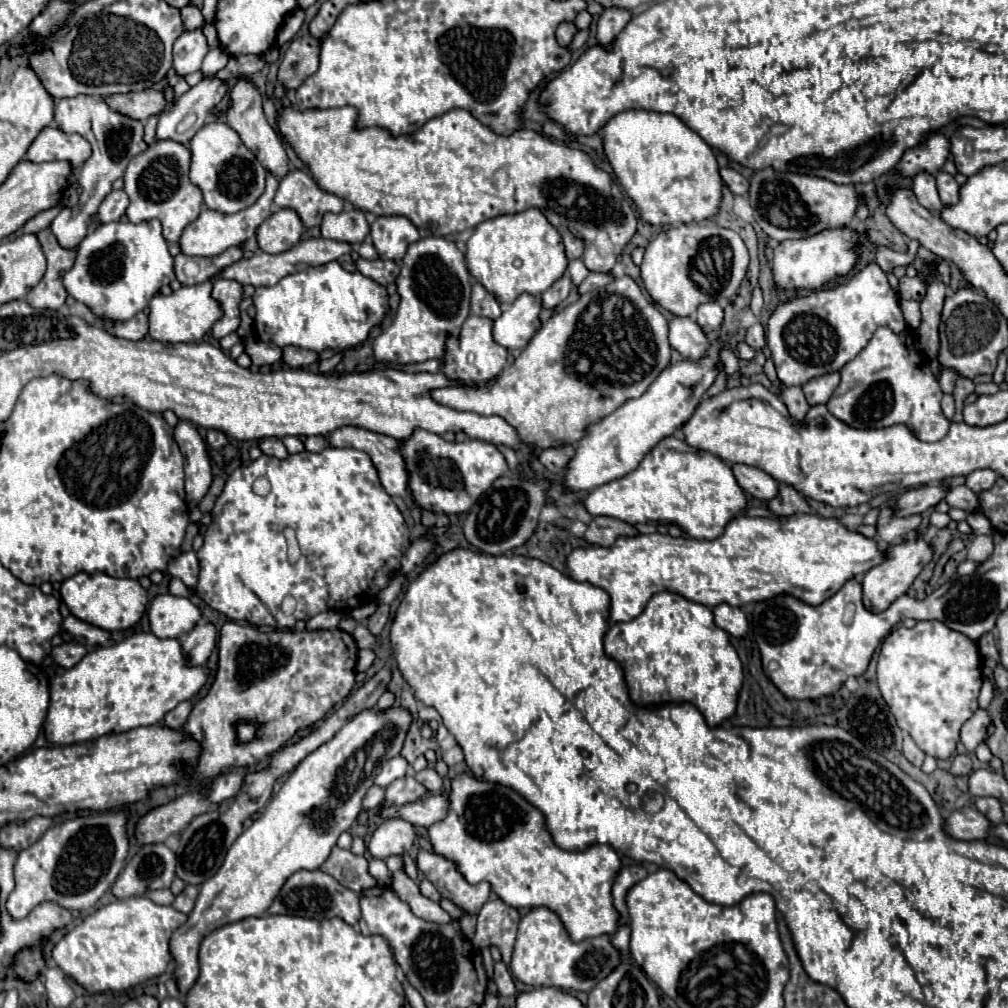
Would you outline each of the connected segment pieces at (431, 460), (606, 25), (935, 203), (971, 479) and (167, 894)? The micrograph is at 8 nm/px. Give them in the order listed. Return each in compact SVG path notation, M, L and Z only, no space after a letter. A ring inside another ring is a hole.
M416 428L410 438L402 440L400 454L408 470L408 492L412 494L416 506L430 512L468 512L474 502L494 484L494 480L508 470L504 456L494 444L474 438L464 442L446 442L442 436L424 428Z
M606 8L598 20L598 34L596 40L602 48L610 50L616 36L626 28L630 20L630 12L622 10L622 8Z
M918 172L912 180L912 190L918 198L918 202L928 208L930 212L940 212L942 208L942 202L938 198L938 192L936 192L936 182L934 182L934 176L928 174L928 172Z
M982 468L982 470L976 470L966 476L966 486L976 494L992 488L994 482L996 482L996 472L992 472L990 468Z
M152 890L152 892L144 892L144 896L154 900L156 904L172 904L172 900L174 900L170 890Z

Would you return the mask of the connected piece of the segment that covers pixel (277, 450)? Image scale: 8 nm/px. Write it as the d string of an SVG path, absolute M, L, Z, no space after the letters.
M264 438L264 440L260 440L260 450L264 454L276 456L280 460L284 460L284 456L288 456L288 452L286 452L286 448L284 448L284 444L282 444L280 438Z

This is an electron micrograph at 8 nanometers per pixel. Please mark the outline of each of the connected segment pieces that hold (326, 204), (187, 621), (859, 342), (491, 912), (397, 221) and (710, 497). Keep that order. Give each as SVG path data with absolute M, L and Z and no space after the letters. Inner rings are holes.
M290 170L278 186L274 202L280 208L292 208L298 212L306 228L318 226L326 212L342 212L344 200L336 194L324 192L314 176L306 170Z
M160 594L150 602L150 628L158 638L182 638L200 620L202 612L188 598Z
M870 264L864 270L860 270L856 276L848 278L846 282L834 288L822 288L818 292L812 292L810 296L780 304L776 312L770 316L766 340L772 352L778 378L784 382L784 386L802 386L816 376L838 372L846 362L856 358L856 354L868 344L868 340L872 338L878 326L888 326L894 332L902 332L906 328L906 322L904 322L900 304L894 298L894 292L888 284L886 274L880 270L878 264Z
M500 898L488 900L478 914L476 936L472 938L472 944L478 948L496 946L502 952L504 964L510 964L518 922L520 914L516 908L504 904Z
M380 216L370 226L372 242L382 260L400 262L412 242L420 238L416 226L404 216Z
M668 436L646 454L634 472L590 490L580 504L592 516L610 516L628 524L674 524L692 538L712 540L720 536L724 526L746 508L746 498L726 462L710 452L692 448L686 442Z

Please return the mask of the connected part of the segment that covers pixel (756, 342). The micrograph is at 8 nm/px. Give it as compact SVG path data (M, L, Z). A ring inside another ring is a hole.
M754 324L746 330L746 344L752 346L754 350L762 350L766 346L766 340L764 340L764 330L760 324Z

